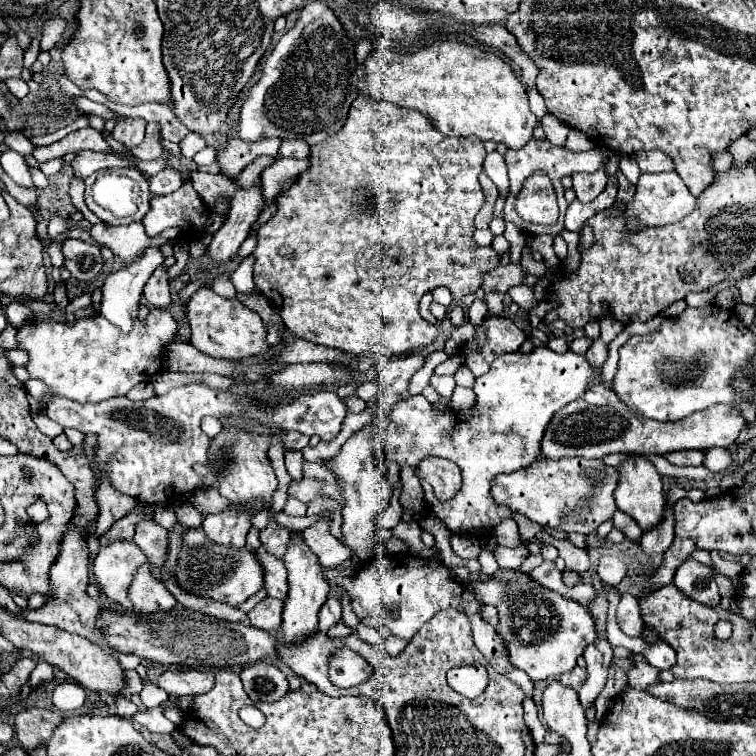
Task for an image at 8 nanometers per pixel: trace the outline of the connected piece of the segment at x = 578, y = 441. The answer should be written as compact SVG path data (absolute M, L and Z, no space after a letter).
M602 382L590 384L586 394L576 402L570 402L558 410L546 426L542 438L542 452L546 458L604 458L612 452L630 454L666 454L674 450L708 450L712 446L728 448L736 442L740 430L746 426L738 408L734 406L712 406L708 410L690 414L678 422L658 422L642 418L630 410L616 392L608 390Z

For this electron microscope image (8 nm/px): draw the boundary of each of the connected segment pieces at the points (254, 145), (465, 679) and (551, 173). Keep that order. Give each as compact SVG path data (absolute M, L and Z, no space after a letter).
M234 138L232 142L228 142L228 146L220 152L220 166L222 172L230 178L238 176L250 162L254 162L258 156L278 156L278 148L280 148L278 138L264 138L258 142L244 142L240 138Z
M472 664L464 668L454 668L448 672L448 684L458 688L486 688L488 672L482 664Z
M530 140L524 148L520 148L520 150L508 150L506 154L504 154L504 160L506 160L506 166L508 166L508 176L510 176L510 196L506 198L506 206L504 206L504 220L512 220L520 230L524 230L524 232L530 232L530 234L550 234L550 232L554 232L554 226L540 226L540 224L530 224L530 222L526 222L526 220L522 220L520 216L518 216L518 212L516 212L516 208L514 208L514 202L516 202L516 194L518 194L518 190L522 188L522 184L524 184L524 180L530 176L530 174L534 174L534 172L544 172L544 174L548 174L548 178L552 180L552 186L556 188L556 194L558 194L558 204L560 204L560 220L558 220L558 226L562 226L564 224L564 212L566 212L566 208L568 208L568 202L564 200L564 186L562 186L562 176L572 176L572 174L576 174L576 172L596 172L598 168L600 168L600 164L604 164L606 160L608 160L608 152L606 150L602 150L602 148L592 148L592 150L588 150L588 152L570 152L570 150L566 150L564 146L552 146L548 140L542 140L542 142L538 142L538 140Z

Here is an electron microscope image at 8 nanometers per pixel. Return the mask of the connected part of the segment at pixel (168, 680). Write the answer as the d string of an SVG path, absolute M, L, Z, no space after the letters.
M194 668L166 670L158 678L156 684L172 696L196 696L196 694L212 690L214 674L212 672L200 672Z

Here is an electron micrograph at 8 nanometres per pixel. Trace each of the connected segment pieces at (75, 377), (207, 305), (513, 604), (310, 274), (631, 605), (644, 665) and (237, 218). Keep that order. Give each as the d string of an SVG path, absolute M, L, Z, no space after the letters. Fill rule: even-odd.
M150 308L146 320L134 318L134 328L124 334L104 316L76 320L72 326L58 322L30 322L18 328L16 342L30 358L26 370L30 378L42 380L48 392L40 398L42 412L52 398L68 398L74 402L102 402L114 396L126 396L128 390L142 382L150 382L162 368L168 346L178 332L176 318L162 308Z
M212 288L198 290L194 298L190 298L188 314L192 324L190 344L212 358L242 360L266 354L270 350L270 344L266 342L266 324L256 312L238 302L238 298L222 298Z
M498 568L488 580L470 582L470 590L480 604L492 604L498 610L496 634L508 650L510 664L524 670L532 682L570 672L582 650L596 638L594 620L588 610L540 586L530 578L530 572Z
M360 94L352 108L350 118L346 122L346 128L342 128L338 134L326 138L324 142L312 146L310 150L310 166L302 176L296 180L296 184L286 190L278 198L278 212L270 218L268 224L260 226L258 230L258 246L252 252L256 256L254 264L254 282L256 286L274 302L278 312L282 314L284 324L290 332L296 336L302 336L304 340L310 340L314 344L338 348L352 354L386 354L386 358L402 358L408 354L414 354L428 344L432 344L438 336L436 327L431 326L420 316L418 302L426 292L432 292L438 286L446 286L454 300L462 300L466 294L476 292L482 286L482 276L490 270L494 270L500 264L500 258L494 248L480 248L474 244L474 216L484 204L484 192L478 182L478 174L482 172L482 160L486 156L484 144L480 138L468 136L468 138L450 138L442 136L426 116L422 116L418 110L408 110L402 106L394 106L390 102L376 100L372 96ZM288 244L294 250L292 258L282 258L278 254L278 248Z
M624 594L620 604L618 604L616 618L618 618L618 626L620 626L620 630L624 634L628 634L628 636L642 636L644 622L642 622L642 616L640 616L638 598L634 598L630 594Z
M634 654L634 668L628 672L628 686L636 690L648 690L658 682L658 670L650 666L642 654Z
M262 182L252 184L248 188L236 184L236 192L232 196L232 208L226 224L218 234L214 234L208 254L216 264L228 262L240 248L240 244L246 240L252 224L258 220L262 208L266 204L266 198L262 194Z

